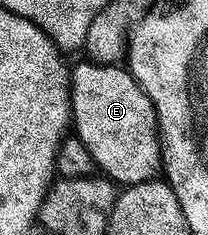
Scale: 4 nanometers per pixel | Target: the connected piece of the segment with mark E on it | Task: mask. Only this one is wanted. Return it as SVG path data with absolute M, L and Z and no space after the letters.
M87 62L71 69L72 73L72 119L74 134L86 142L86 150L94 157L97 169L107 179L120 186L141 184L157 179L162 168L162 145L160 129L156 127L156 111L150 98L142 90L127 67L116 64Z

